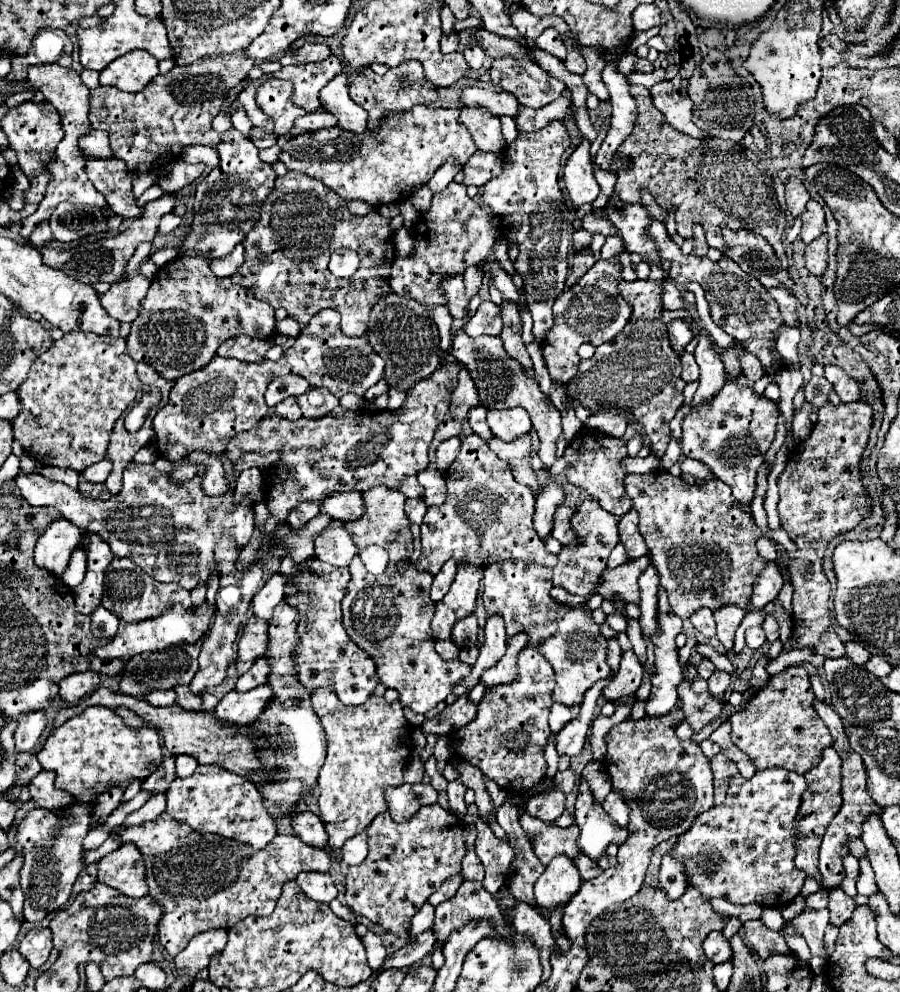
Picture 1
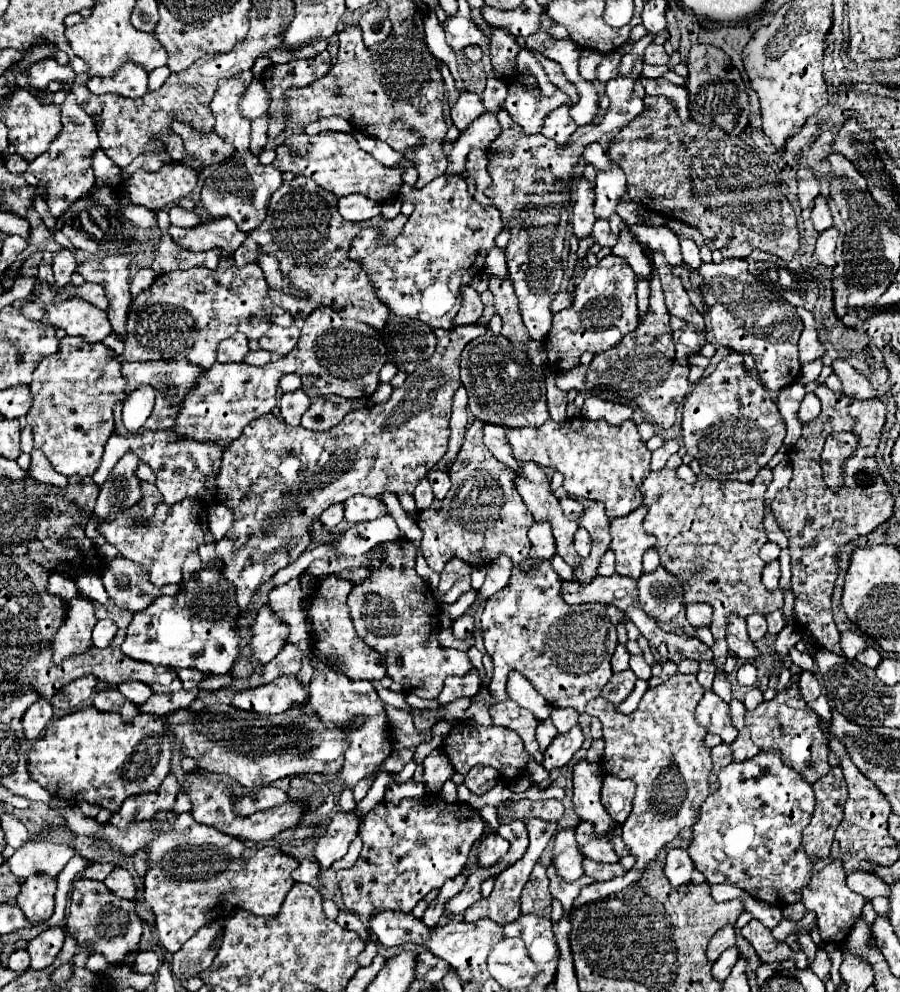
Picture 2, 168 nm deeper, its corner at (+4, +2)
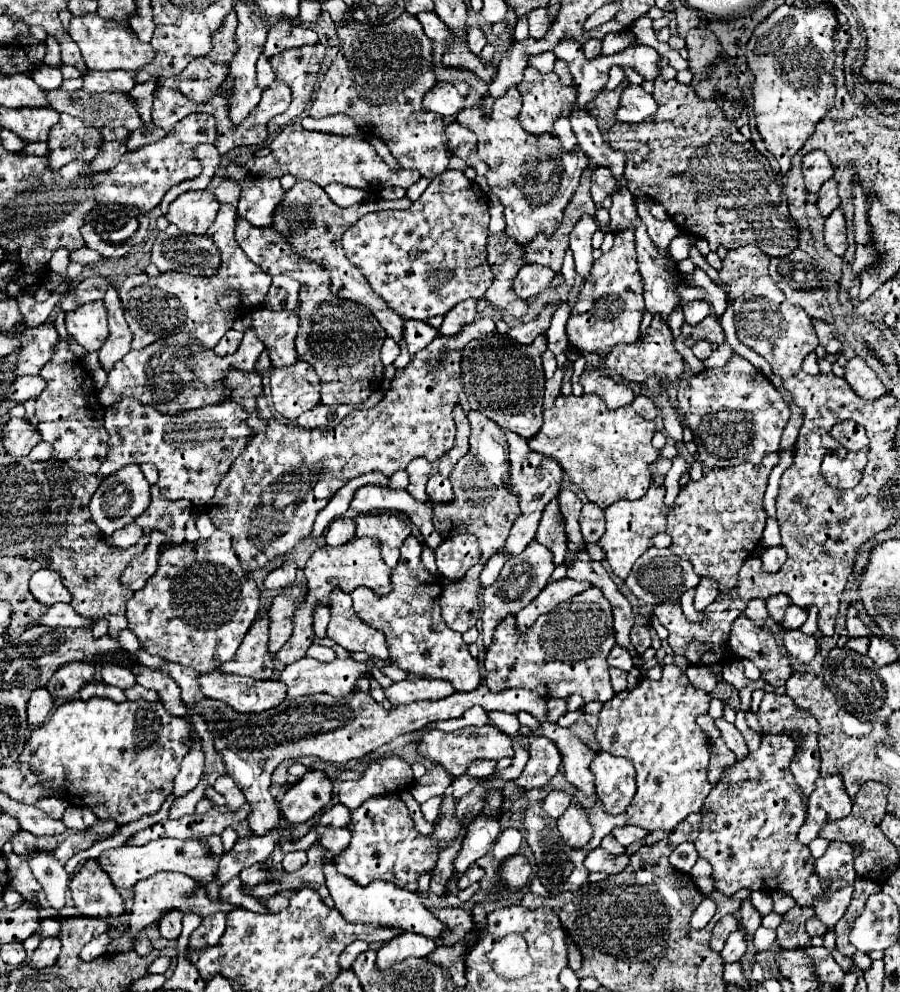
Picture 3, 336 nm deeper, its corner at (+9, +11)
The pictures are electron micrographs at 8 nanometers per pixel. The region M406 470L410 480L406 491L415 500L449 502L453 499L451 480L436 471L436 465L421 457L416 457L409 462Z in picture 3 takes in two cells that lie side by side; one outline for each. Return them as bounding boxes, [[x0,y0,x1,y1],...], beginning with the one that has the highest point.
[[406,457,436,502],[426,470,454,502]]

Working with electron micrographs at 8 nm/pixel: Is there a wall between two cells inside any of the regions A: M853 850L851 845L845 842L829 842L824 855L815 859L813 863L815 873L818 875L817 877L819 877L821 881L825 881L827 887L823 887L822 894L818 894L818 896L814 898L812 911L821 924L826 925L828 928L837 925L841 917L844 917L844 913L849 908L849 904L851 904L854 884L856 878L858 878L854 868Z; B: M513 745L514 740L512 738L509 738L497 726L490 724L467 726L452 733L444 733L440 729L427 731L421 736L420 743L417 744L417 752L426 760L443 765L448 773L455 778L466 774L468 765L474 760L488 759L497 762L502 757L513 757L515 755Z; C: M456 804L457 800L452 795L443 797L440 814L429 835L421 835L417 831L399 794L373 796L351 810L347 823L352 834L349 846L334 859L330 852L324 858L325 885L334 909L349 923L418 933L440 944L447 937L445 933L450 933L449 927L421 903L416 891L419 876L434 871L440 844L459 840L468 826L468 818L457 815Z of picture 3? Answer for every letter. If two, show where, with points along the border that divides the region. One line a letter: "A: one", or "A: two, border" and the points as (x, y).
A: one
B: one
C: two, border (333, 859), (334, 868), (358, 884), (365, 886), (373, 880), (380, 879), (415, 892)

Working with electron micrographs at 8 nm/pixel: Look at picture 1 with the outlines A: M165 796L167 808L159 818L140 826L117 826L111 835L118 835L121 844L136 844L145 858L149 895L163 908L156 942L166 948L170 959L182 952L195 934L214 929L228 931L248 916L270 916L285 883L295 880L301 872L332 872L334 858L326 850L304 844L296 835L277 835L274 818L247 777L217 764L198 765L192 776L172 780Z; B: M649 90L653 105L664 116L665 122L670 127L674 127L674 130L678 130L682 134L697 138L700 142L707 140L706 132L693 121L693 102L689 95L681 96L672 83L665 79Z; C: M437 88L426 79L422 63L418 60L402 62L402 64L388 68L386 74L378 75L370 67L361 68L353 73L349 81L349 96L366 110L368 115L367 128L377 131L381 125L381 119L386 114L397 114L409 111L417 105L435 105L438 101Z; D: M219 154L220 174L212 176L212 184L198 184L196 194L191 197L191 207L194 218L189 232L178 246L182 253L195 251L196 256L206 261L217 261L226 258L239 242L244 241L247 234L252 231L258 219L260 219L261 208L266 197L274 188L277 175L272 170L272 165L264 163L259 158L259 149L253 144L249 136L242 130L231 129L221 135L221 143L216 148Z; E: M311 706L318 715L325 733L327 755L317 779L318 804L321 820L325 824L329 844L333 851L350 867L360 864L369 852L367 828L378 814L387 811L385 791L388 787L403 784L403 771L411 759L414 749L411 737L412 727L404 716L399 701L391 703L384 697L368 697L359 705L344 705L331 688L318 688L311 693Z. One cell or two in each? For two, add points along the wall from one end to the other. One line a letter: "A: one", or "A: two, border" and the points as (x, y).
A: two, border (165, 813), (193, 831), (216, 833), (256, 849), (263, 848), (276, 834)
B: one
C: one
D: one
E: two, border (365, 831), (363, 830), (356, 835), (352, 835), (341, 846), (339, 853)

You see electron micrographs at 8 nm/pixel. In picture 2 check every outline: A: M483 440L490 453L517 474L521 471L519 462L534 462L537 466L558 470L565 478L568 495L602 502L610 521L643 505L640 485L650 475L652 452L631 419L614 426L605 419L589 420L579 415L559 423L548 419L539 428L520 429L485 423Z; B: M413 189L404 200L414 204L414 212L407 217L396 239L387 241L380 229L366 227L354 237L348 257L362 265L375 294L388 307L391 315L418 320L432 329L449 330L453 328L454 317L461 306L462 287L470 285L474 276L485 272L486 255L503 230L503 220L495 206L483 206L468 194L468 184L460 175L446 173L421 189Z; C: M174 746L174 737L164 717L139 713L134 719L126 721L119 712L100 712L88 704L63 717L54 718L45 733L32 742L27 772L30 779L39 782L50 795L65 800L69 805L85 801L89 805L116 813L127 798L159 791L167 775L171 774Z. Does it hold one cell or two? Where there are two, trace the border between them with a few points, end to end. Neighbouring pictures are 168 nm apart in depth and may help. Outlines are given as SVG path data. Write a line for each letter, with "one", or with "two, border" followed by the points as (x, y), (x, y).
A: two, border (505, 427), (504, 432), (510, 449), (519, 461)
B: one
C: one

